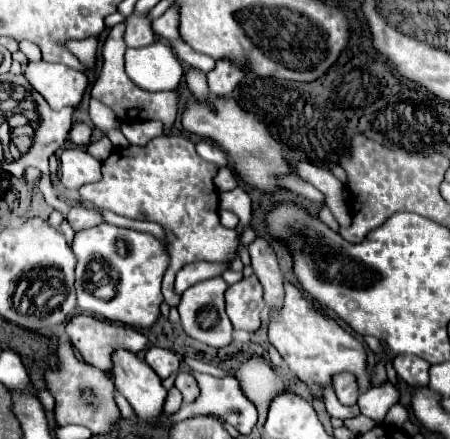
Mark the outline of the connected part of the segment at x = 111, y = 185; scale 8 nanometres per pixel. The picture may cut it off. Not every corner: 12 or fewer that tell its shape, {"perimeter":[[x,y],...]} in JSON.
{"perimeter":[[191,139],[115,147],[83,203],[167,231],[170,307],[185,263],[237,253],[219,167]]}

